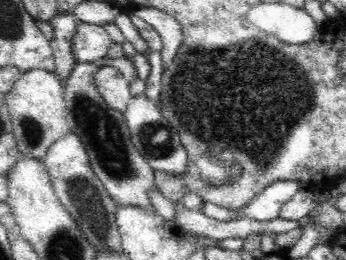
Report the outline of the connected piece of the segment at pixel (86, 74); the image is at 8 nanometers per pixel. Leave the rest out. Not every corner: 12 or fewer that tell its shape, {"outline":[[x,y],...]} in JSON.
{"outline":[[73,64],[66,121],[116,205],[153,211],[155,171],[94,81]]}

